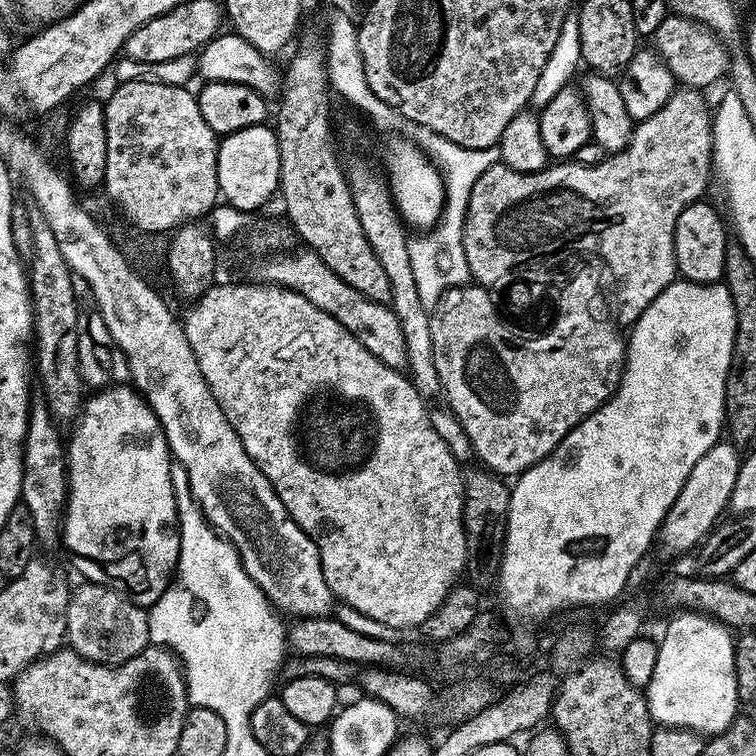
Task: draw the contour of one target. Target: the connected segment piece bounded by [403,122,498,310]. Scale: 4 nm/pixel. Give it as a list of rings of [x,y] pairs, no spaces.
[[[411,122],[403,125],[404,132],[412,136],[412,140],[419,151],[425,153],[429,160],[440,169],[444,182],[444,210],[439,220],[432,225],[431,229],[411,241],[408,245],[410,250],[410,266],[414,266],[414,282],[418,282],[418,298],[422,298],[422,306],[429,310],[436,307],[438,298],[447,288],[459,288],[469,283],[468,267],[466,266],[466,254],[462,246],[462,234],[464,223],[468,213],[470,202],[470,190],[474,190],[474,182],[486,170],[490,170],[498,163],[496,148],[463,148],[438,134],[434,134],[428,128],[419,127]]]

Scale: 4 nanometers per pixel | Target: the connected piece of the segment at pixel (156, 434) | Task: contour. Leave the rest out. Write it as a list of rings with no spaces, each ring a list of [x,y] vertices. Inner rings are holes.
[[[109,386],[96,391],[85,399],[79,417],[75,421],[76,429],[66,444],[66,459],[68,462],[68,499],[66,511],[62,521],[62,544],[68,547],[76,557],[72,564],[81,572],[83,579],[90,584],[104,584],[108,588],[120,592],[130,602],[139,604],[144,609],[152,607],[158,598],[167,590],[172,582],[176,571],[176,563],[180,557],[180,526],[176,518],[176,495],[170,478],[170,470],[173,466],[172,454],[168,450],[164,427],[160,425],[160,419],[154,414],[148,401],[135,387],[132,386]]]

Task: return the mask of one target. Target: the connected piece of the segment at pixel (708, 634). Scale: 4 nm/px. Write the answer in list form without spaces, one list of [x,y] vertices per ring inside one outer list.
[[[680,610],[671,618],[673,620],[664,632],[664,640],[659,641],[658,666],[654,666],[654,678],[650,678],[646,689],[649,714],[657,725],[665,728],[688,728],[708,738],[717,736],[736,719],[736,704],[741,703],[734,678],[733,633],[720,621],[703,612]]]

